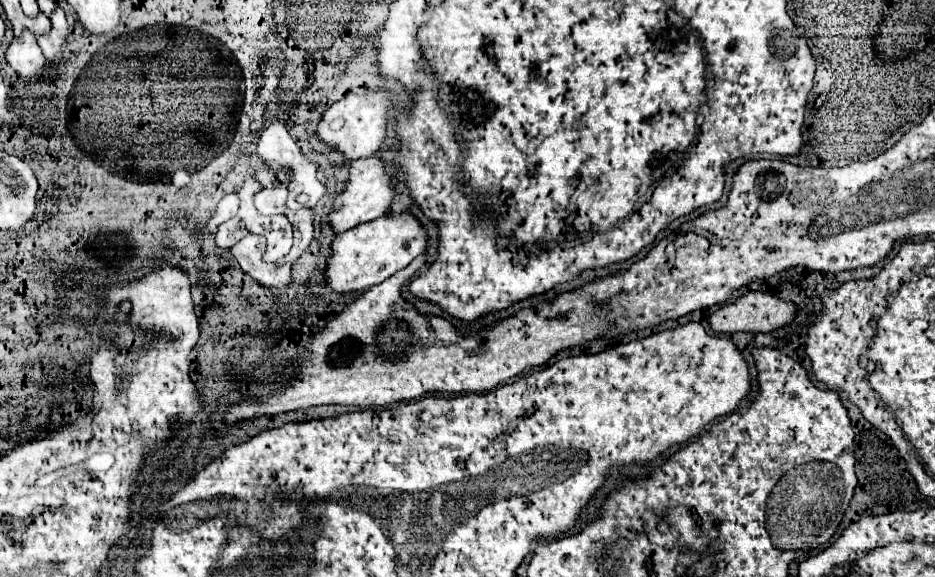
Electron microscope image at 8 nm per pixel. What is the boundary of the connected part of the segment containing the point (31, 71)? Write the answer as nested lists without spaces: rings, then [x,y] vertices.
[[[24,32],[22,38],[14,38],[14,40],[22,40],[22,42],[12,42],[10,48],[6,50],[6,60],[10,62],[10,66],[22,78],[40,76],[44,72],[46,60],[42,56],[42,50],[36,38],[30,32]]]

